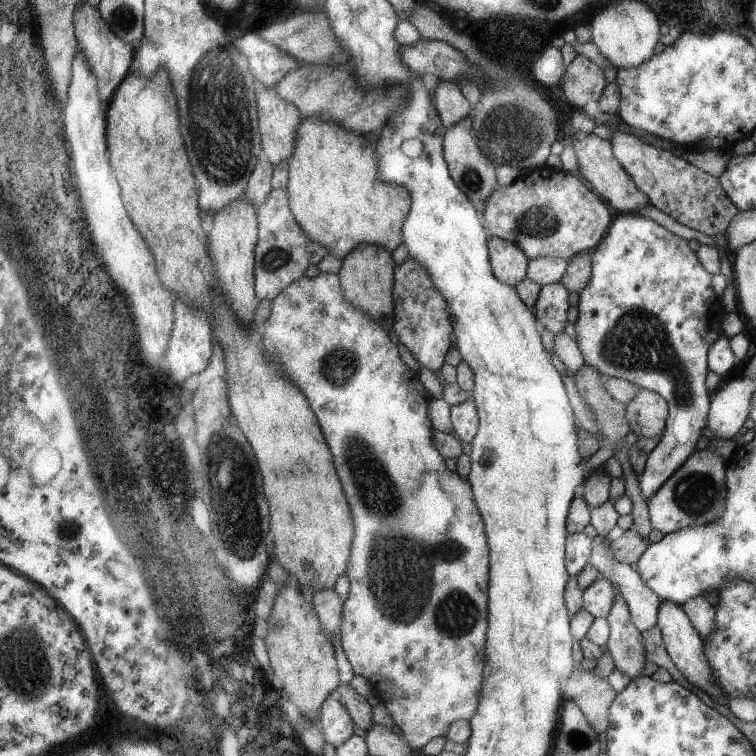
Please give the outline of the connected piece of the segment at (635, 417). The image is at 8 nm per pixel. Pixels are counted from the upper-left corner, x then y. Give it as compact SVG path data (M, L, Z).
M638 388L636 396L627 405L630 433L636 435L637 440L662 436L669 416L667 400L647 389Z

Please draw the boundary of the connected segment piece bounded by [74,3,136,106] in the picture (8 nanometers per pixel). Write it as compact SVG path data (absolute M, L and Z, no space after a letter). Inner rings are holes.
M88 3L75 11L74 28L78 38L79 50L84 51L86 58L90 60L91 70L98 82L98 92L100 92L100 96L102 96L102 100L107 106L116 88L129 74L129 68L134 62L136 47L117 38L100 17L97 8L92 8Z

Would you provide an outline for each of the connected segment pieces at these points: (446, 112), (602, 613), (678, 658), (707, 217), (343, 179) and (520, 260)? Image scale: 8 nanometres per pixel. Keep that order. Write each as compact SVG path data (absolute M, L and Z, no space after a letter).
M440 79L436 84L435 110L446 128L469 116L470 103L458 84Z
M600 577L583 590L583 610L594 618L606 619L615 605L616 594L617 588L608 579Z
M662 601L657 615L657 626L661 631L668 657L686 680L685 685L713 705L720 704L722 699L730 700L727 692L717 685L714 671L712 671L706 651L704 651L703 638L691 620L688 619L682 606L671 601Z
M622 130L612 132L610 142L615 158L638 184L639 190L647 195L650 204L685 227L700 231L713 239L718 234L727 238L731 222L739 215L740 210L723 190L718 177L693 166L672 150L655 148Z
M302 118L302 122L299 127L298 141L295 143L295 153L287 161L287 170L289 173L289 182L287 183L286 190L290 196L290 208L294 218L296 218L300 227L303 228L304 232L321 246L327 248L329 253L333 254L337 259L341 261L348 257L359 245L364 243L375 244L375 246L383 247L385 250L394 251L401 244L403 244L403 223L406 221L408 214L410 213L410 191L406 187L392 186L392 184L384 184L376 178L376 150L374 146L371 146L364 139L364 135L358 135L354 131L343 130L338 123L328 123L327 119L310 119Z
M490 237L491 268L499 282L516 287L527 278L530 259L512 242Z

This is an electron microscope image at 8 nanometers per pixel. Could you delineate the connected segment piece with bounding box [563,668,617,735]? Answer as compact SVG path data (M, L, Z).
M581 670L563 683L564 701L578 704L580 710L588 718L591 730L598 735L606 733L609 726L609 707L617 693L609 684L607 678L595 674L595 670Z

